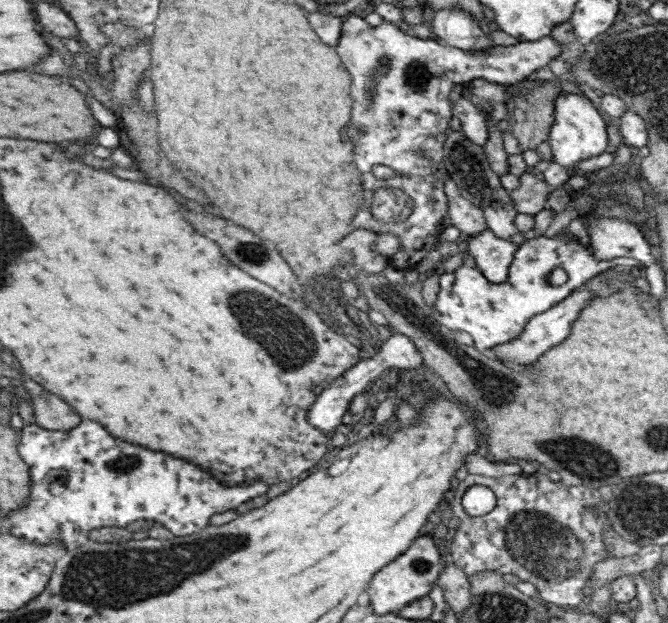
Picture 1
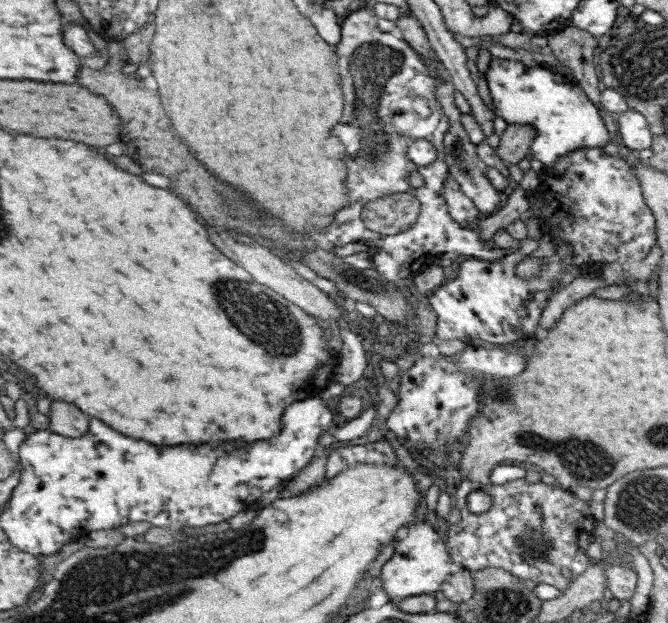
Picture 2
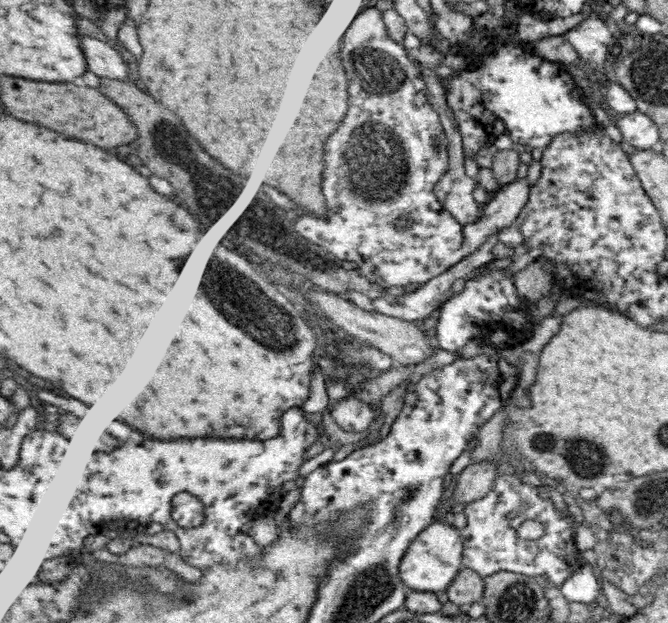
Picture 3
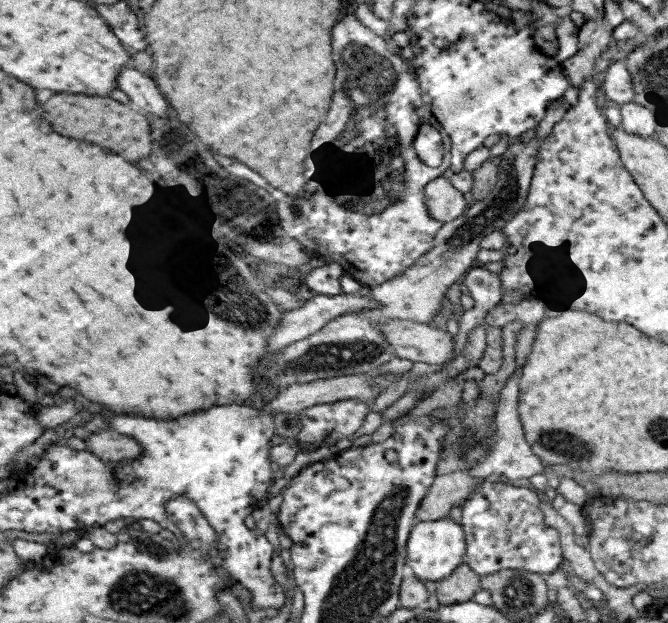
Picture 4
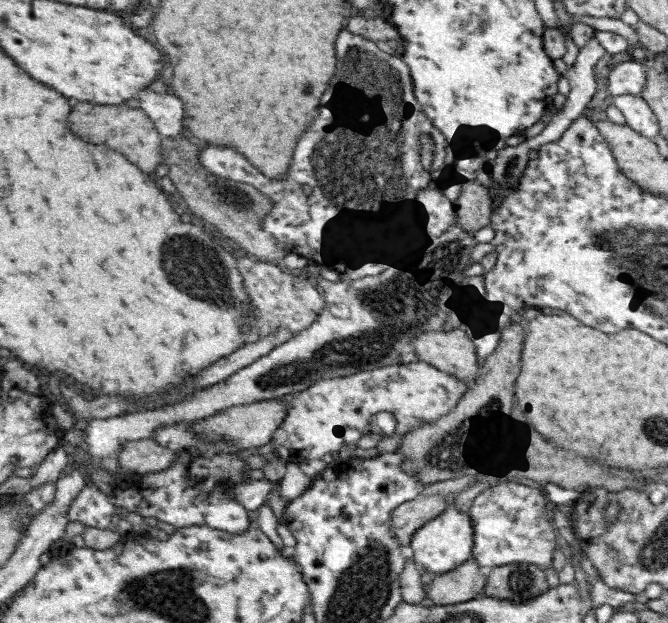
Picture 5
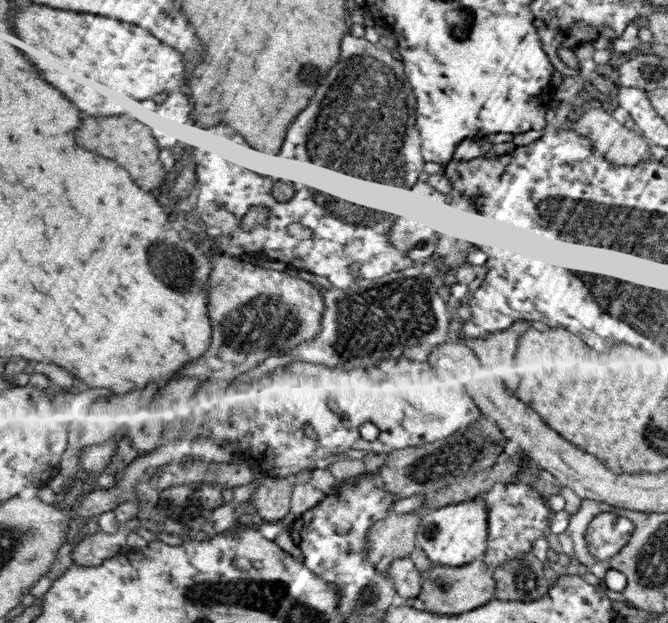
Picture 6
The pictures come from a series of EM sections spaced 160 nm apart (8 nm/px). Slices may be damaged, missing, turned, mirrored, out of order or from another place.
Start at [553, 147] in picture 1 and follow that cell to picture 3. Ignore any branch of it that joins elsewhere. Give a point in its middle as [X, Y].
[508, 83]

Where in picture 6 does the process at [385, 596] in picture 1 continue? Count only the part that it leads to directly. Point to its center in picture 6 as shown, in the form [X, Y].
[453, 536]

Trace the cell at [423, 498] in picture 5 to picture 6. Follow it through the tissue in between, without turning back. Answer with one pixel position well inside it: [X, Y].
[397, 535]

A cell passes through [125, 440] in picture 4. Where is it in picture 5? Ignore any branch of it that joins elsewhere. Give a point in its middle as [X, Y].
[139, 457]

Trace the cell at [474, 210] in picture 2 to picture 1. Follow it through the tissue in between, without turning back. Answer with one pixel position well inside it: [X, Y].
[466, 216]

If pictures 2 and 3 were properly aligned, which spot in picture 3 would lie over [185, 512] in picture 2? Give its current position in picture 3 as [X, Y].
[192, 516]

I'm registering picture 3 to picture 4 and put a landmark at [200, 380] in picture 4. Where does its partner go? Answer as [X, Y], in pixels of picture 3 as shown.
[215, 388]

